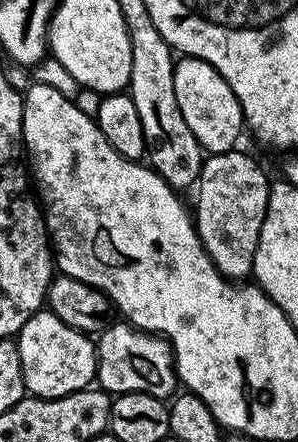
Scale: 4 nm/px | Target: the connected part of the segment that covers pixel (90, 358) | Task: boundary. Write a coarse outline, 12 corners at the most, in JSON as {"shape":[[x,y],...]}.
{"shape":[[36,311],[16,341],[30,396],[86,390],[97,349],[53,311]]}

